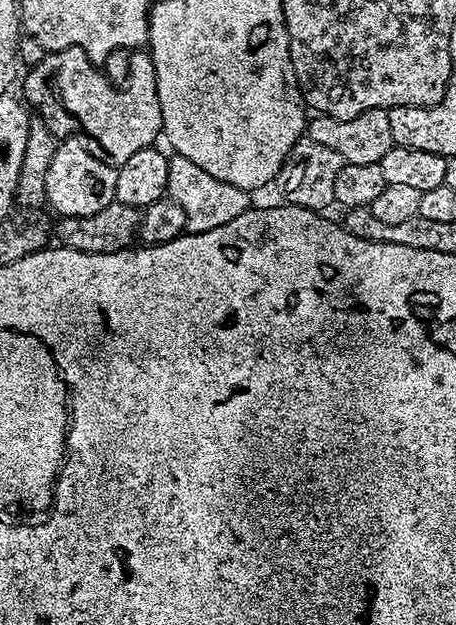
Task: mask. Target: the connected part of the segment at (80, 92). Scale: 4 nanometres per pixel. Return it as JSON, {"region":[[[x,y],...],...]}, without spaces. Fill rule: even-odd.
{"region":[[[80,46],[47,52],[40,63],[24,73],[24,78],[22,75],[22,97],[33,110],[35,105],[34,113],[45,120],[56,139],[81,136],[103,161],[118,168],[141,149],[154,147],[163,133],[161,100],[157,96],[151,55],[140,48],[130,58],[127,79],[123,86],[114,86]]]}

